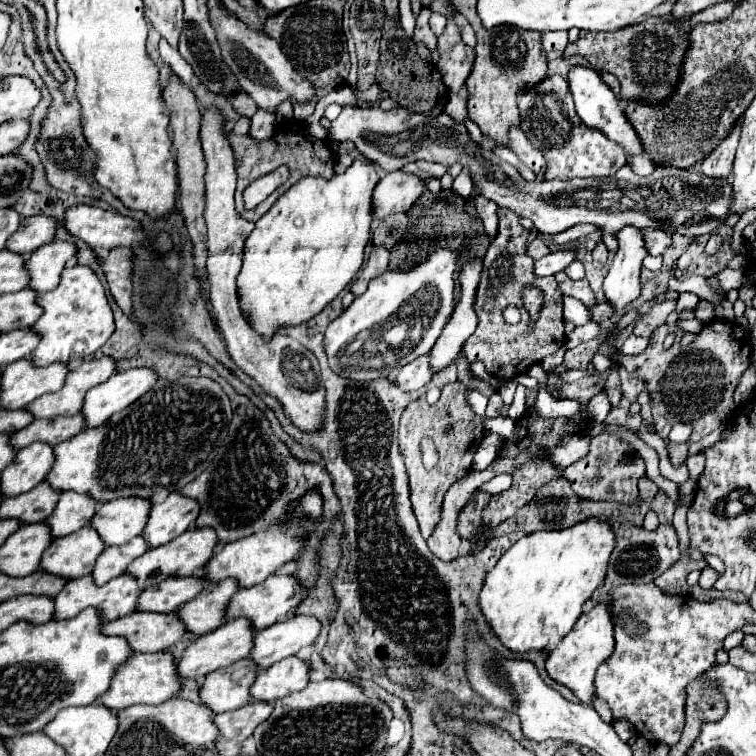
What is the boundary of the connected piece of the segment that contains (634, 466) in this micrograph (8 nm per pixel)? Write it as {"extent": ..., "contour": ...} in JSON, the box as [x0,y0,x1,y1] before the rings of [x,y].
{"extent":[563,432,645,506],"contour":[[[603,432],[593,436],[589,454],[563,470],[563,478],[569,480],[577,498],[583,500],[605,500],[637,506],[639,504],[639,480],[645,476],[645,460],[637,454],[637,450],[619,438],[619,434]]]}

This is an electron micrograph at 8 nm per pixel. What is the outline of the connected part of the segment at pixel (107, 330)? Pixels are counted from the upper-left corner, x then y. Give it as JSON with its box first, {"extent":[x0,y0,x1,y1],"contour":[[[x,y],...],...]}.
{"extent":[31,266,113,368],"contour":[[[75,266],[61,272],[61,282],[55,290],[37,294],[37,306],[43,308],[41,318],[33,324],[33,332],[41,336],[35,354],[31,354],[31,362],[39,368],[61,362],[67,364],[73,356],[75,342],[83,340],[87,344],[89,356],[93,356],[113,334],[113,312],[109,308],[105,288],[99,278],[87,266]]]}

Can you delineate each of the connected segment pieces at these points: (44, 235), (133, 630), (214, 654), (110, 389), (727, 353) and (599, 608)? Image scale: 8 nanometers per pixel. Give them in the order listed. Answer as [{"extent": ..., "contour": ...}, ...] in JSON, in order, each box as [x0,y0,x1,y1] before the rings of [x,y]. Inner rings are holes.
[{"extent":[5,216,57,256],"contour":[[[49,216],[25,218],[17,228],[17,232],[9,236],[9,242],[5,242],[5,250],[21,256],[29,256],[33,250],[53,240],[55,228],[57,228],[57,222]]]},{"extent":[101,612,185,652],"contour":[[[133,612],[125,618],[103,622],[101,634],[123,636],[133,652],[163,652],[185,636],[185,626],[175,614]]]},{"extent":[177,618,255,680],"contour":[[[237,618],[231,622],[225,622],[223,626],[219,626],[217,630],[199,636],[195,642],[191,642],[185,652],[181,654],[179,662],[177,662],[177,674],[181,678],[193,678],[199,680],[205,674],[221,668],[221,666],[229,666],[241,658],[247,658],[253,646],[253,638],[255,638],[255,630],[249,626],[249,622],[245,618]]]},{"extent":[81,368,157,426],"contour":[[[131,368],[127,372],[113,374],[107,382],[85,394],[81,408],[85,426],[101,426],[111,414],[125,410],[129,404],[141,398],[155,382],[157,374],[151,368]]]},{"extent":[597,319,751,442],"contour":[[[713,319],[696,334],[693,344],[679,346],[685,330],[675,327],[675,324],[657,326],[649,338],[649,346],[639,356],[623,355],[606,343],[601,344],[597,352],[614,357],[631,376],[645,382],[651,396],[655,428],[663,440],[667,440],[673,424],[685,422],[693,426],[691,440],[697,442],[717,430],[733,414],[733,392],[751,360],[751,336],[749,332],[745,336],[745,328],[741,328],[737,322]],[[667,332],[676,332],[676,340],[669,350],[663,348]]]},{"extent":[545,604,615,704],"contour":[[[597,604],[593,606],[591,612],[581,614],[573,630],[557,644],[557,648],[549,652],[545,660],[547,674],[555,682],[567,686],[583,704],[589,704],[589,700],[595,694],[595,686],[593,686],[595,670],[599,668],[601,662],[605,662],[613,654],[613,646],[615,642],[613,642],[613,622],[611,622],[609,604]]]}]

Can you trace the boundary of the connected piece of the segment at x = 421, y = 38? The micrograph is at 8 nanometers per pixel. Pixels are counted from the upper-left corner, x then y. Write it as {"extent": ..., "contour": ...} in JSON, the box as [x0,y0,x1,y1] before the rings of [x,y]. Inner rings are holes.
{"extent":[413,10,439,64],"contour":[[[423,10],[423,12],[417,16],[417,26],[415,26],[415,32],[413,32],[413,42],[425,44],[425,48],[431,52],[429,60],[431,60],[433,64],[437,64],[437,60],[439,60],[437,38],[435,38],[435,34],[431,32],[431,28],[429,28],[429,24],[427,24],[427,18],[429,18],[429,16],[431,16],[429,10]]]}

